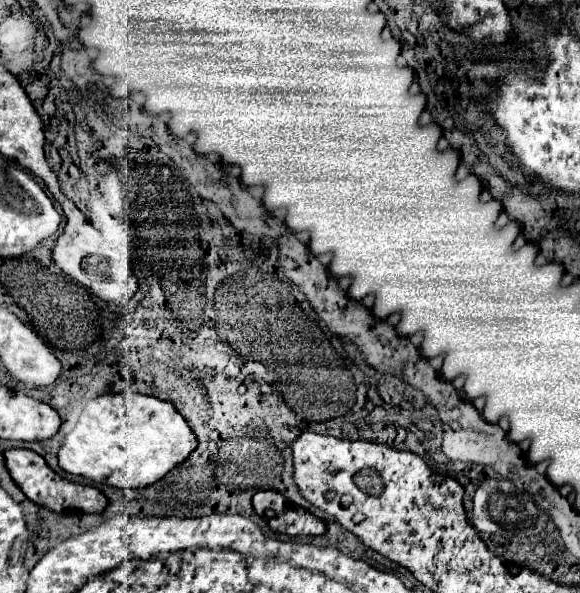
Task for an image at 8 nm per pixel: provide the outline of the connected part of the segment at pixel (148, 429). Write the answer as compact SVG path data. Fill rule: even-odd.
M122 392L90 400L58 452L60 468L92 482L136 490L146 488L182 464L198 446L196 434L172 402L154 396Z

